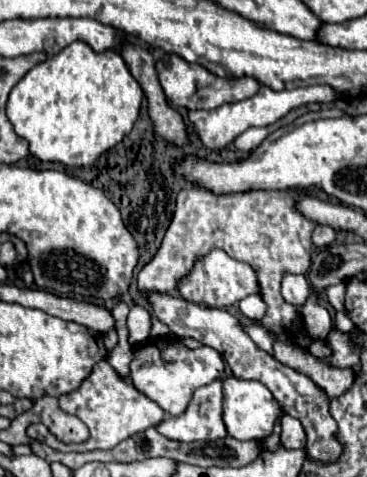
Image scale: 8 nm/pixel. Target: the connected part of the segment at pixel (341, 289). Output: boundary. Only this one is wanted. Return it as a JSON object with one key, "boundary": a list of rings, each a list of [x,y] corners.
{"boundary":[[[339,283],[339,285],[331,285],[327,289],[327,299],[329,303],[335,307],[335,311],[343,311],[345,309],[345,283]]]}

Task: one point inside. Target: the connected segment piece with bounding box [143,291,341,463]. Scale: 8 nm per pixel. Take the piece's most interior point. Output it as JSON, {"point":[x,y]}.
{"point":[296,394]}

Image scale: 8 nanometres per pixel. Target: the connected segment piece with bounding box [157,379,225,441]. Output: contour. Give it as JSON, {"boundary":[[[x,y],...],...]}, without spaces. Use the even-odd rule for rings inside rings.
{"boundary":[[[213,381],[193,391],[189,407],[177,415],[163,419],[157,431],[175,441],[209,441],[225,437],[221,423],[221,381]]]}

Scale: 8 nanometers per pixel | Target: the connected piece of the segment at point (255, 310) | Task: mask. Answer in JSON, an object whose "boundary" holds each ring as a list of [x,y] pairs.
{"boundary":[[[247,295],[245,299],[239,301],[239,309],[249,317],[249,319],[259,319],[259,313],[265,313],[265,307],[261,309],[259,295]]]}

